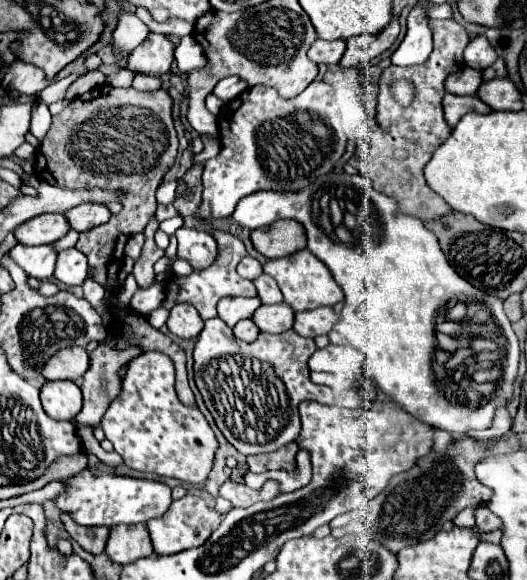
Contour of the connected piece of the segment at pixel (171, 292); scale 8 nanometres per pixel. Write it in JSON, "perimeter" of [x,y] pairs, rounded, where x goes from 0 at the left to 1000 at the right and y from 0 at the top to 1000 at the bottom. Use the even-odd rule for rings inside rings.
{"perimeter":[[[404,398],[404,409],[416,422],[416,436],[412,436],[408,453],[400,460],[385,464],[385,467],[366,467],[359,478],[324,474],[317,491],[313,491],[313,519],[309,519],[313,533],[324,533],[336,522],[362,522],[385,550],[397,550],[397,547],[412,547],[408,529],[412,529],[416,516],[423,516],[431,509],[438,509],[438,512],[446,512],[446,509],[457,509],[457,512],[488,509],[488,498],[480,498],[480,484],[469,484],[469,481],[454,478],[454,471],[446,467],[450,453],[469,440],[465,422],[438,402]]]}

